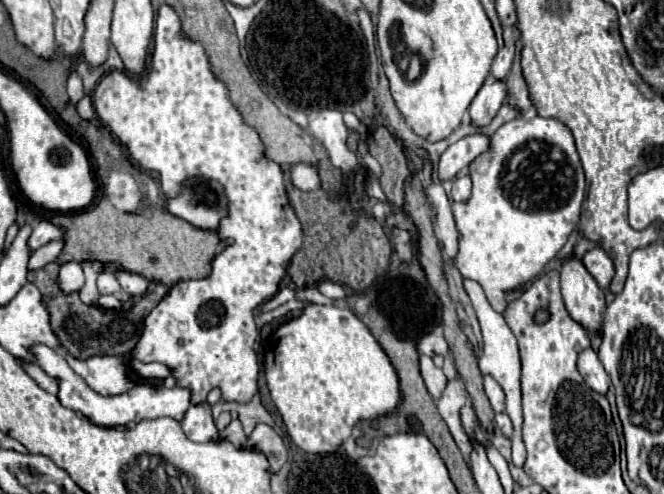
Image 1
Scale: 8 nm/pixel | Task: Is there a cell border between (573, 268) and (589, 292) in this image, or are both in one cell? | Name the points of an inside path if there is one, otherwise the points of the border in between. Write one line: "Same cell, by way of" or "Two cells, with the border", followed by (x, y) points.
Same cell, by way of (590, 283)

